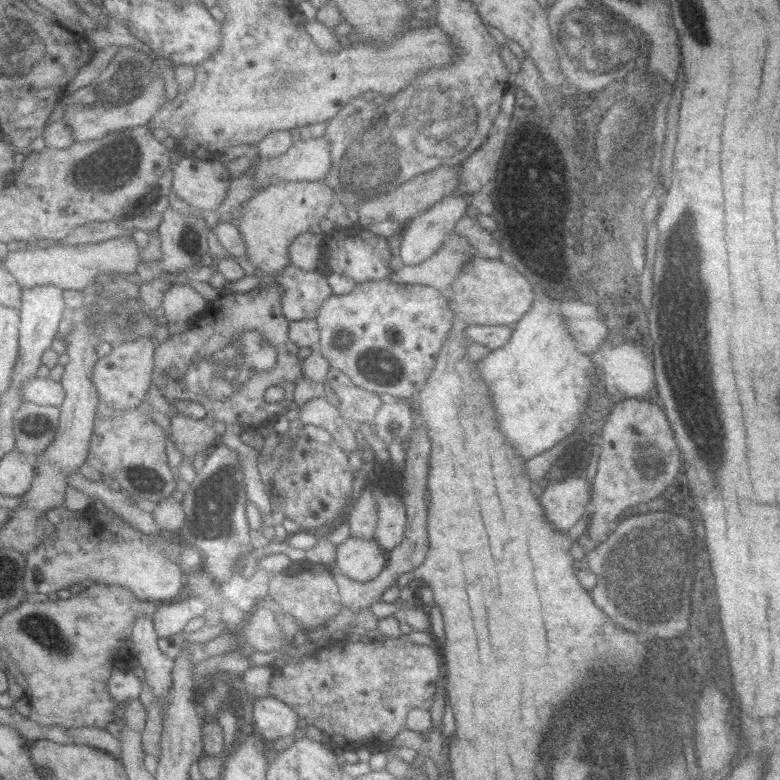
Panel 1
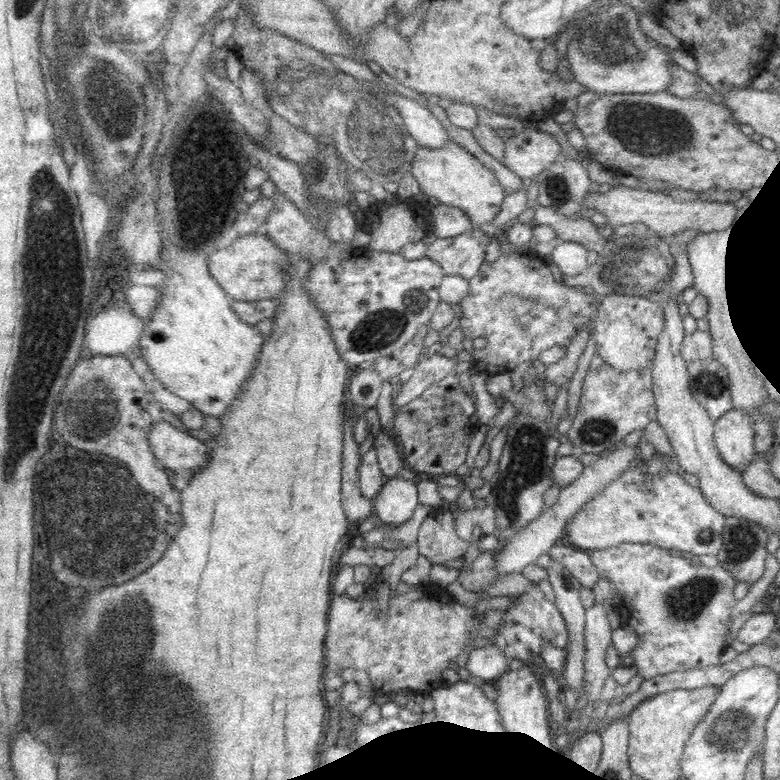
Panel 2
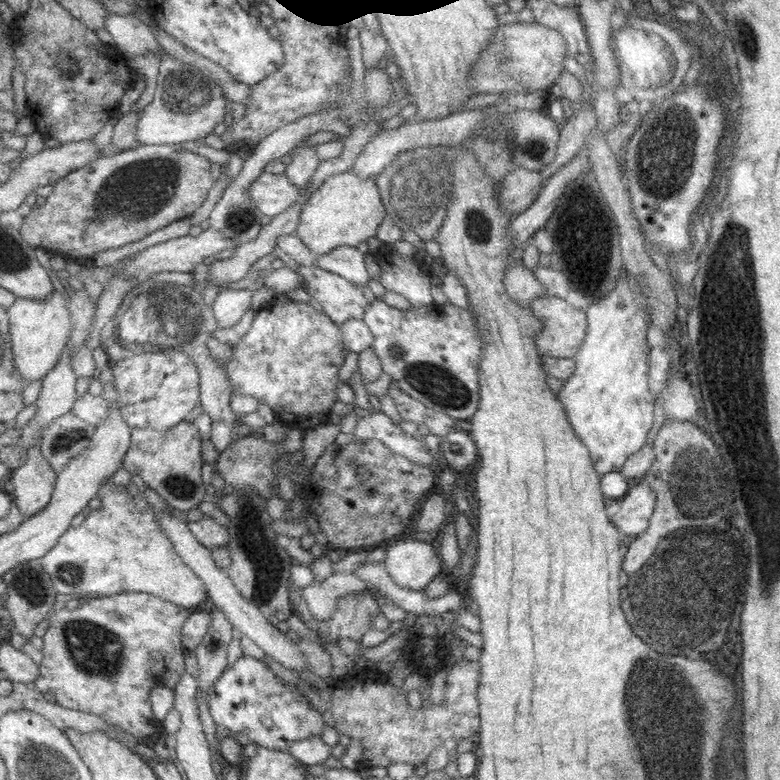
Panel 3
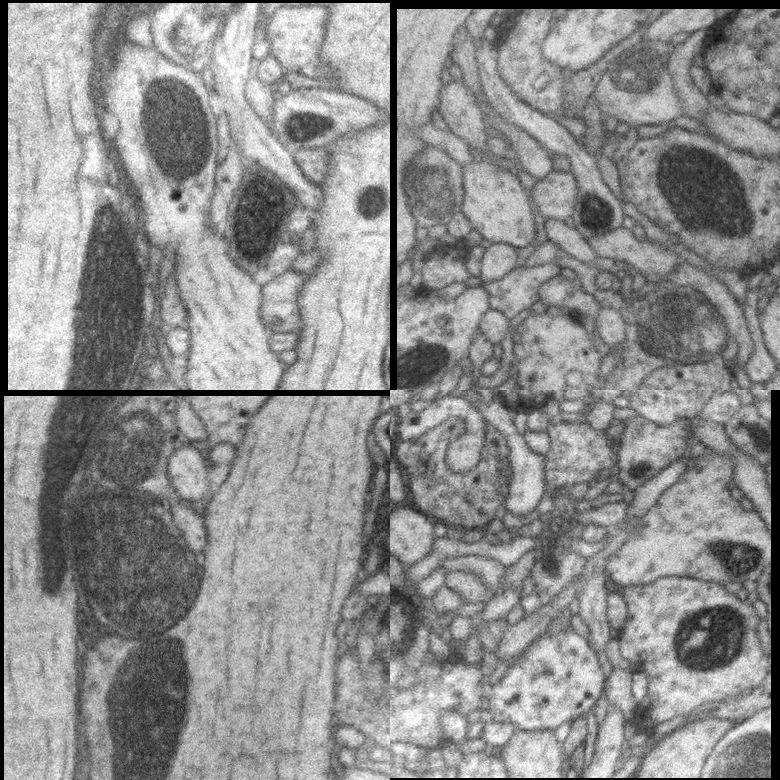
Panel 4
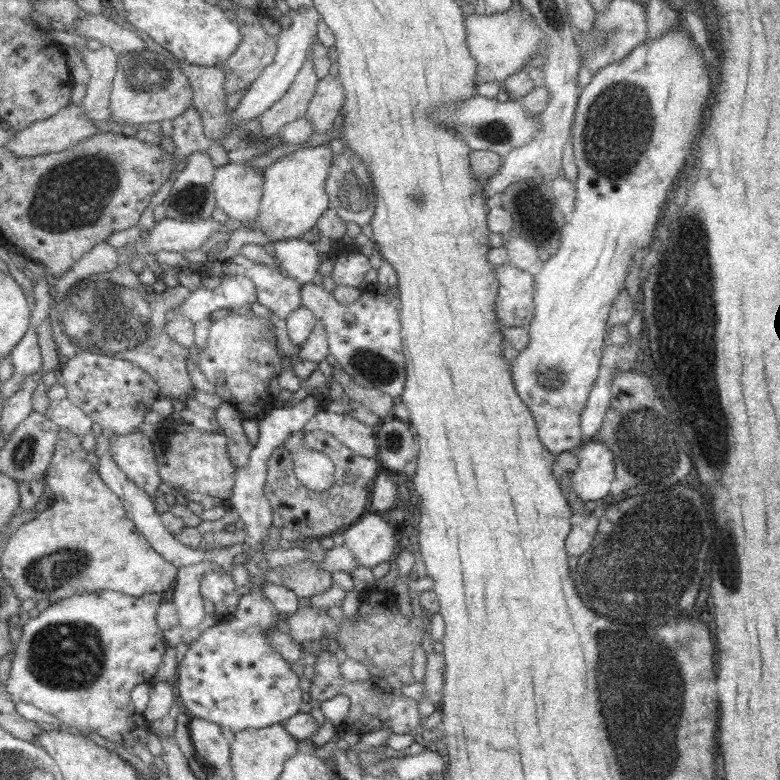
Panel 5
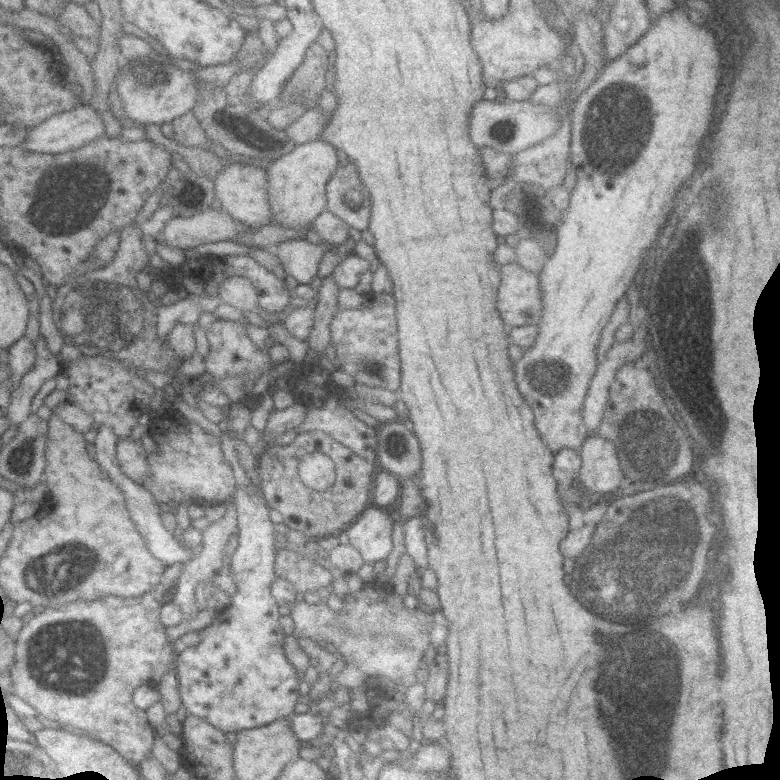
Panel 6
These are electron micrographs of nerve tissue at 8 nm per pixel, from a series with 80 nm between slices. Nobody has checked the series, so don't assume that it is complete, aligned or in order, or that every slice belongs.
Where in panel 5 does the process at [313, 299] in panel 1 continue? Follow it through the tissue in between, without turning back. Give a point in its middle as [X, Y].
[278, 293]

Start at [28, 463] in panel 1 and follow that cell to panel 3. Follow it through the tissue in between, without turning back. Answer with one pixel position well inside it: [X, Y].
[34, 484]

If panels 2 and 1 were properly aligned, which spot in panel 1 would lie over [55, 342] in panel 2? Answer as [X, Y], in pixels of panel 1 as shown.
[681, 382]

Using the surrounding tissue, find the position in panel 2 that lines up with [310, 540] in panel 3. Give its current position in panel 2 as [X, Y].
[474, 469]

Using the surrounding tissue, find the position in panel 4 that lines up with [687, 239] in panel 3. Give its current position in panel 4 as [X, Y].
[154, 219]

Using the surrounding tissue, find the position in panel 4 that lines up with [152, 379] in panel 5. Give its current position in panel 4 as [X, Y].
[643, 386]

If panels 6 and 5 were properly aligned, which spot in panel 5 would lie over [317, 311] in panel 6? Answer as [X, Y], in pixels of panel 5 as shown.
[317, 311]

